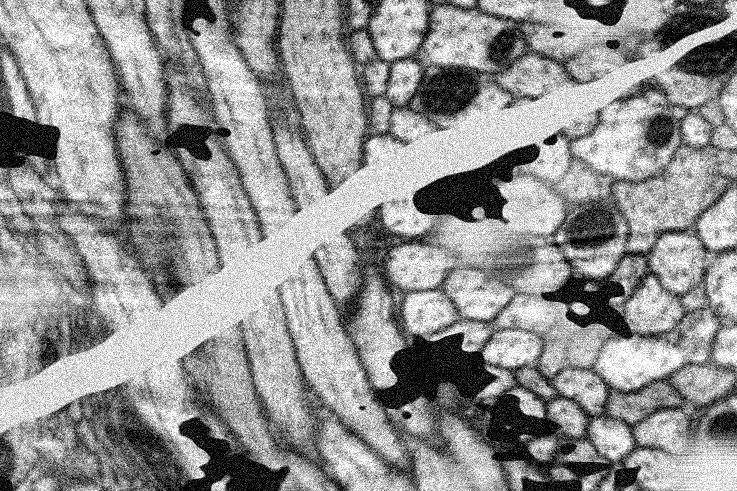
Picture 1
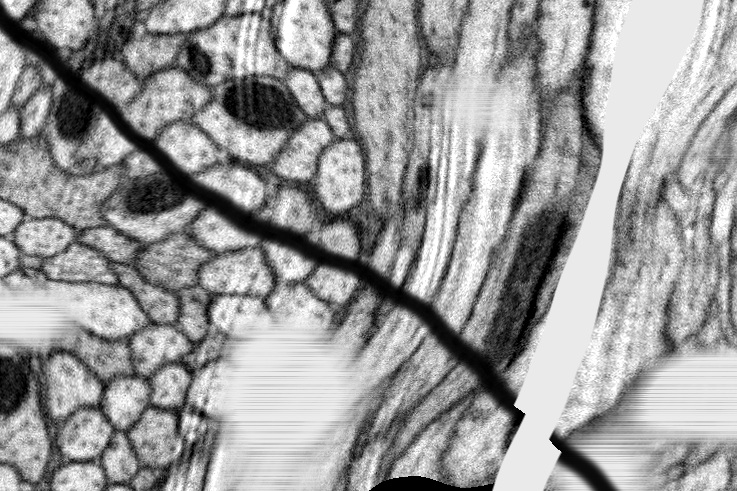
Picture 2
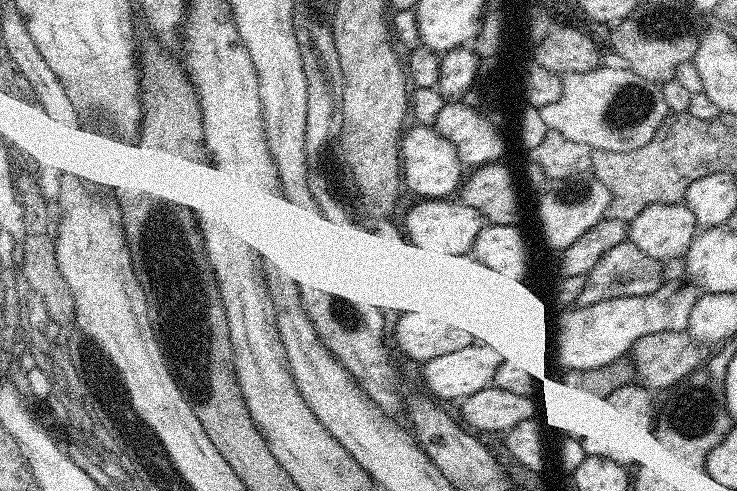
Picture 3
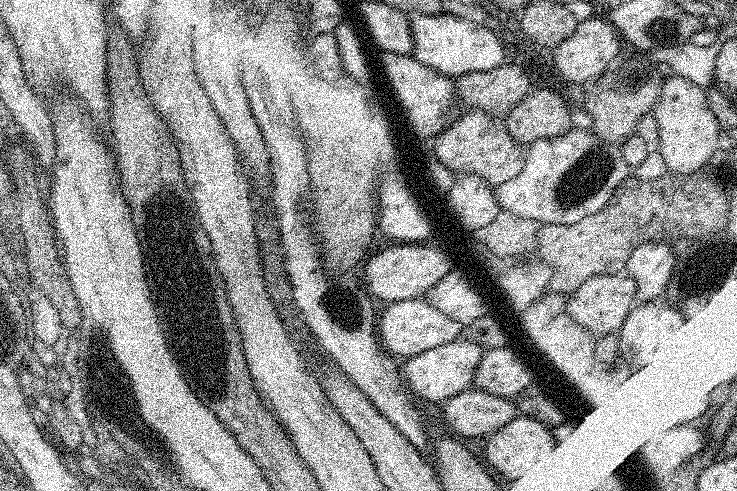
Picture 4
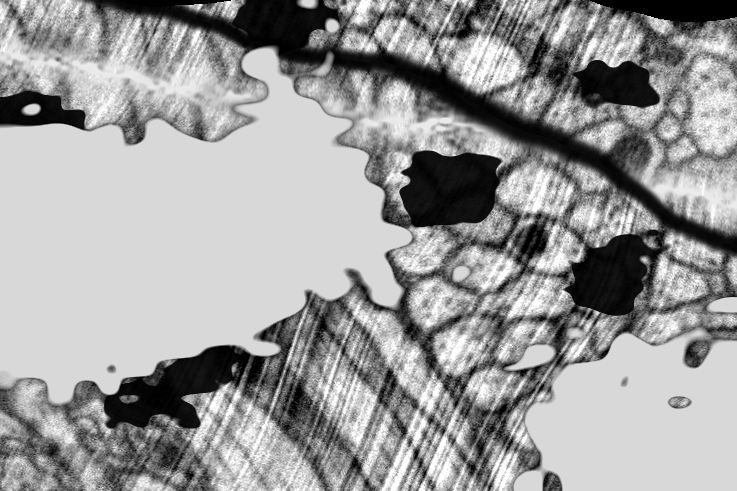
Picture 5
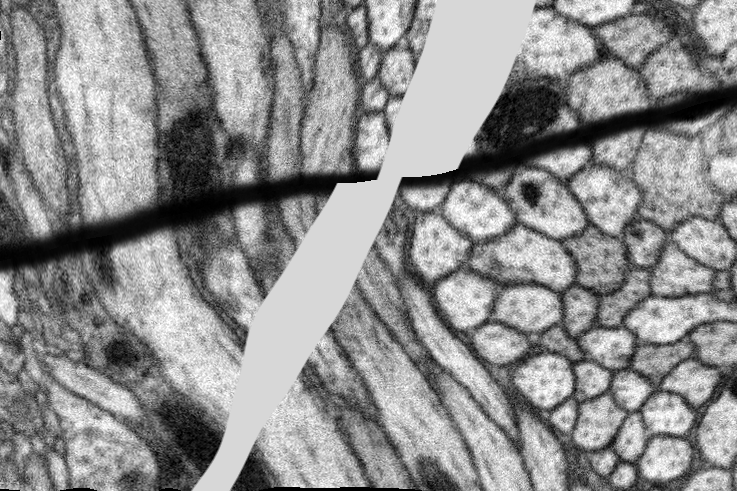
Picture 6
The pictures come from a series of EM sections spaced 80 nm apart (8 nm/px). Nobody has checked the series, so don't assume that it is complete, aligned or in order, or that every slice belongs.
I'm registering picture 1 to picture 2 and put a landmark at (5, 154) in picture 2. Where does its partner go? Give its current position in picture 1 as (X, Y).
(714, 156)

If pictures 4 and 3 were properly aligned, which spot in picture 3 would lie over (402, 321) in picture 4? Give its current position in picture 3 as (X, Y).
(410, 330)

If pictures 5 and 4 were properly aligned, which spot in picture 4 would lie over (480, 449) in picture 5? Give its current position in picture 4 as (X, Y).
(452, 474)

